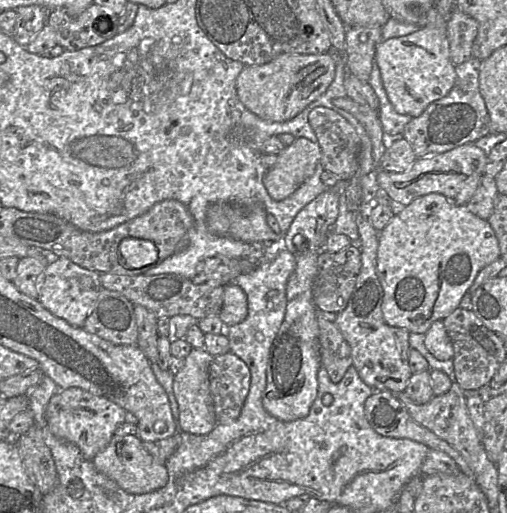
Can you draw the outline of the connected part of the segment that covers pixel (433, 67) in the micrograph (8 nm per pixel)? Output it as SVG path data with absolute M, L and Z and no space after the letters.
M423 27L405 36L380 41L376 46L374 60L380 69L384 89L394 110L412 118L420 116L432 102L445 97L455 83L455 65L451 61L449 42L443 28Z

